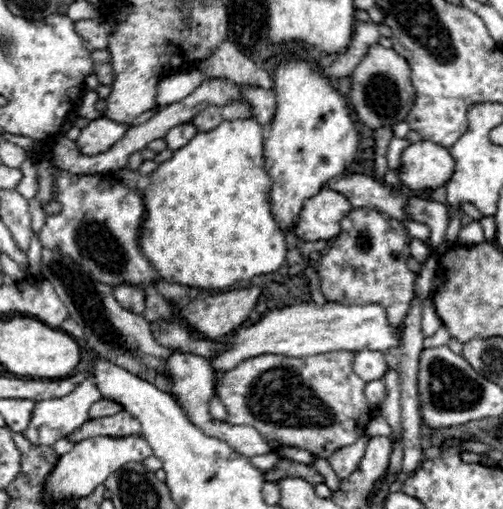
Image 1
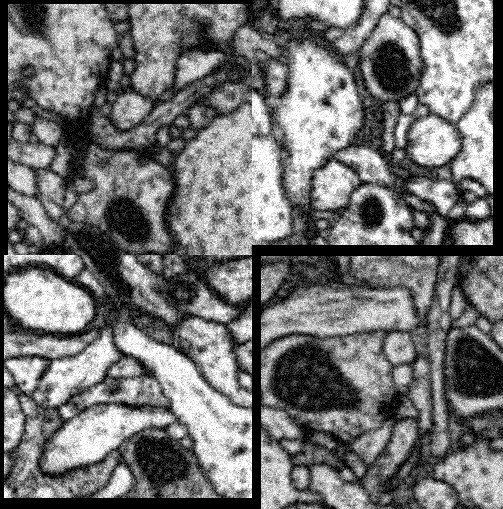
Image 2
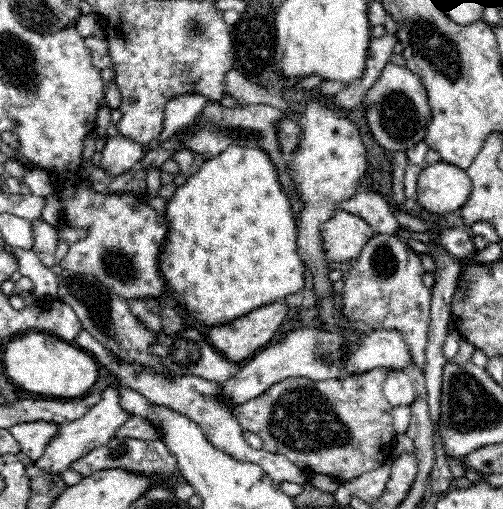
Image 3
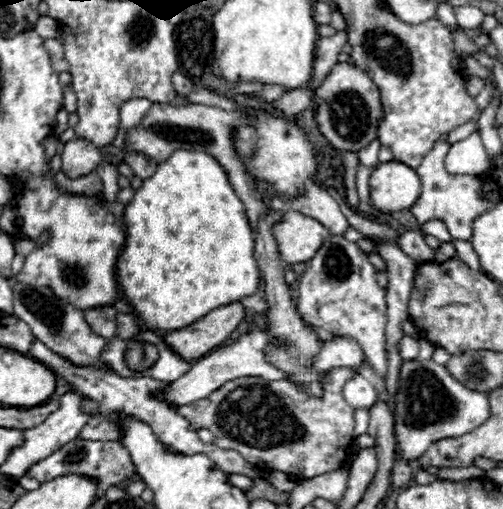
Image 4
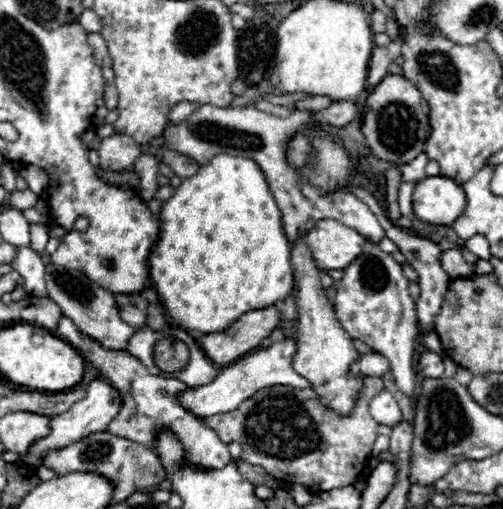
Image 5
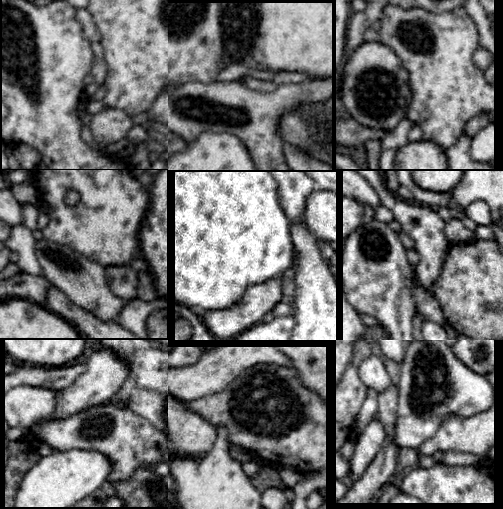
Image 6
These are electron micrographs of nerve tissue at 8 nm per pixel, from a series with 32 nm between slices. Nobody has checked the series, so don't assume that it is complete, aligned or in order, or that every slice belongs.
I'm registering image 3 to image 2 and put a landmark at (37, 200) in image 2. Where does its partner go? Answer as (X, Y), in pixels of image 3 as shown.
(30, 250)

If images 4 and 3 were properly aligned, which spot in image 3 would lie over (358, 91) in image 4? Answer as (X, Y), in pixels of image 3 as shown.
(407, 90)

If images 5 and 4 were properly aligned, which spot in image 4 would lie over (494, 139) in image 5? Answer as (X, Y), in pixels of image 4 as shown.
(447, 117)

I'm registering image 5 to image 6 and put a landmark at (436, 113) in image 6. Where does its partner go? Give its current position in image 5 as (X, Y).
(456, 147)

